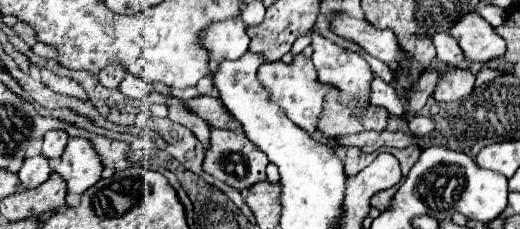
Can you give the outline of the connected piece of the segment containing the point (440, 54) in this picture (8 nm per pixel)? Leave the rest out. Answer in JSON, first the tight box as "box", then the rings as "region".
{"box":[433,33,463,65],"region":[[[435,33],[433,35],[433,43],[437,49],[437,59],[449,65],[459,65],[463,63],[463,51],[459,49],[459,43],[455,41],[455,37],[451,37],[449,33]]]}

